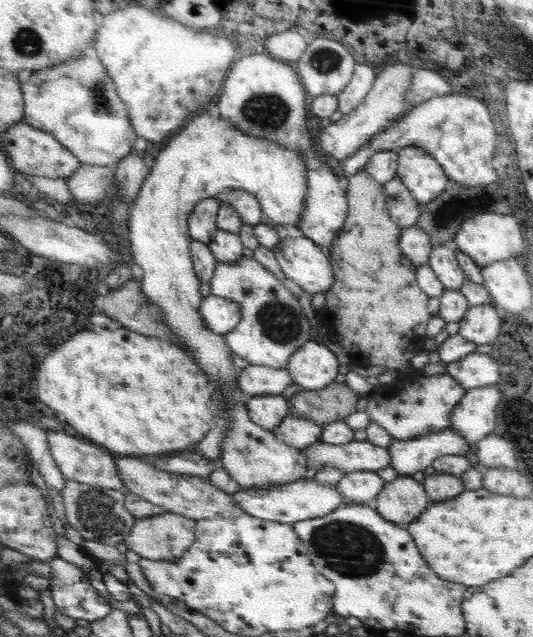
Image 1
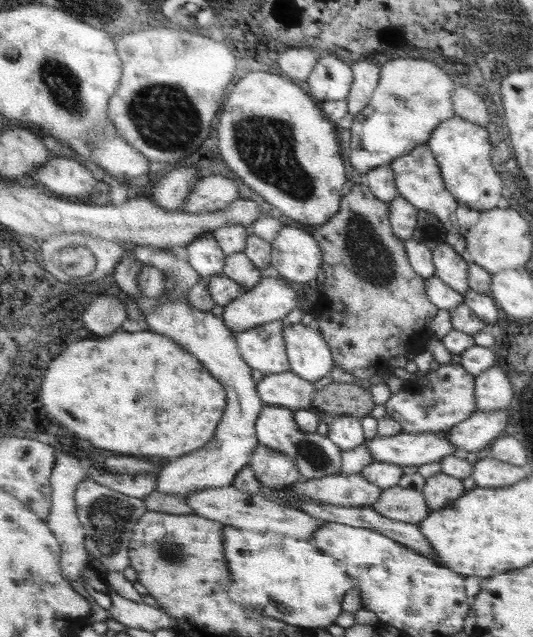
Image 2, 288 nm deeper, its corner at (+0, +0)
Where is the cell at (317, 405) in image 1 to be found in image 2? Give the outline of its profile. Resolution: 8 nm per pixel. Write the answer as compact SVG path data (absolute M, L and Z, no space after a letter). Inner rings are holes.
M327 384L315 392L313 408L321 410L331 418L355 416L363 420L375 408L375 398L369 388L361 388L359 384Z

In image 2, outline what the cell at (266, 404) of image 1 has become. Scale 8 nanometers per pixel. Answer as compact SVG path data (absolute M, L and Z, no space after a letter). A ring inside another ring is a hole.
M269 406L263 410L263 414L259 416L259 424L257 424L257 432L259 432L259 442L273 448L273 450L281 450L287 452L289 456L295 458L295 462L299 464L299 470L303 472L305 480L313 480L313 478L325 478L329 474L339 476L343 470L343 450L331 442L325 432L315 432L315 434L305 434L299 428L299 422L295 420L295 410L291 408L279 408L279 406Z

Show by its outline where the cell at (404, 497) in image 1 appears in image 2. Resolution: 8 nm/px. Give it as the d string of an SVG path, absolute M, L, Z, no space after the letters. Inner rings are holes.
M401 484L383 490L379 502L373 504L373 508L387 518L409 524L421 524L431 516L431 504L427 504L425 492L419 492L415 488L403 488Z

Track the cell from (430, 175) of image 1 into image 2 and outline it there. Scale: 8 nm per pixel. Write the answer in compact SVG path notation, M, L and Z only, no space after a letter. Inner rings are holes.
M421 144L417 146L411 154L407 156L401 156L399 160L395 160L391 164L395 168L395 176L397 176L397 186L399 186L399 194L405 196L407 200L411 200L411 204L415 204L417 208L421 210L427 210L427 212L433 212L441 224L447 228L447 244L451 244L469 264L475 262L473 254L469 252L469 246L467 246L467 238L465 238L465 232L461 232L459 228L459 220L457 220L457 206L459 206L459 200L453 196L453 192L447 188L447 182L443 178L443 168L439 164L439 160L435 158L435 152L427 146L427 144Z

